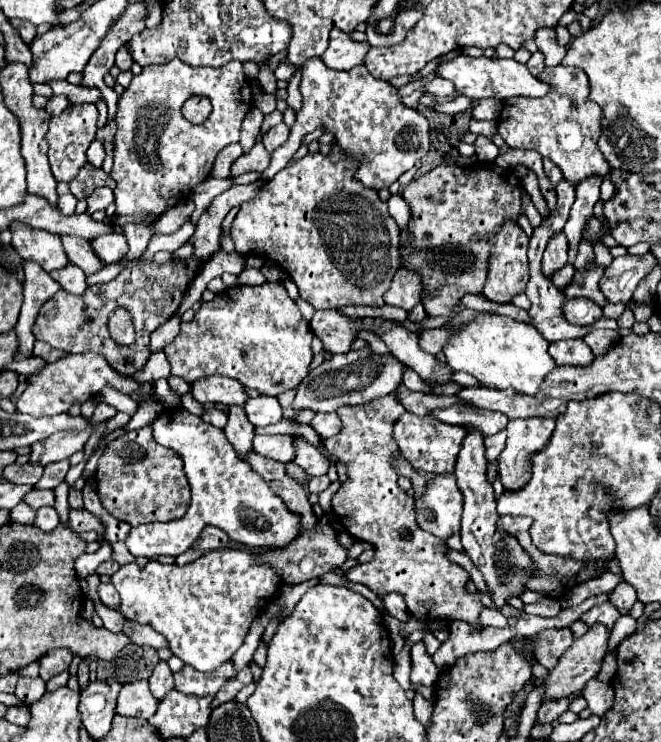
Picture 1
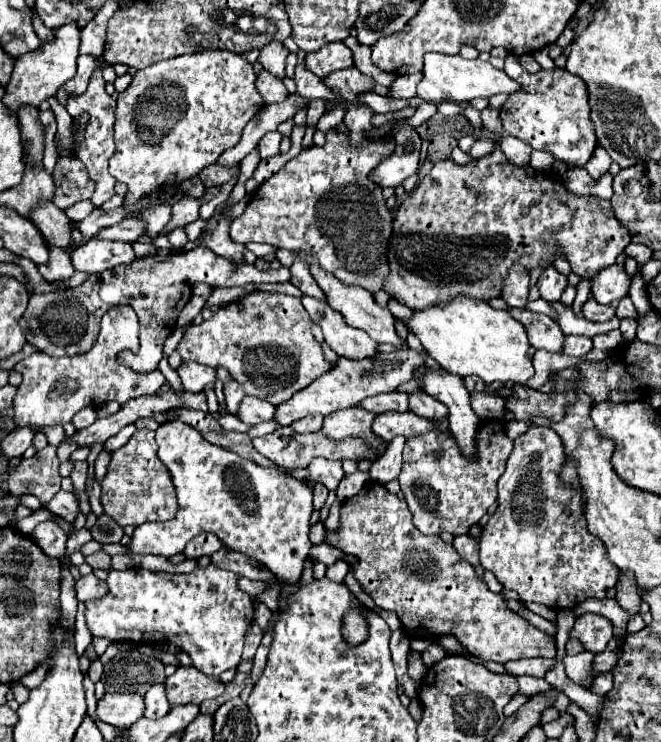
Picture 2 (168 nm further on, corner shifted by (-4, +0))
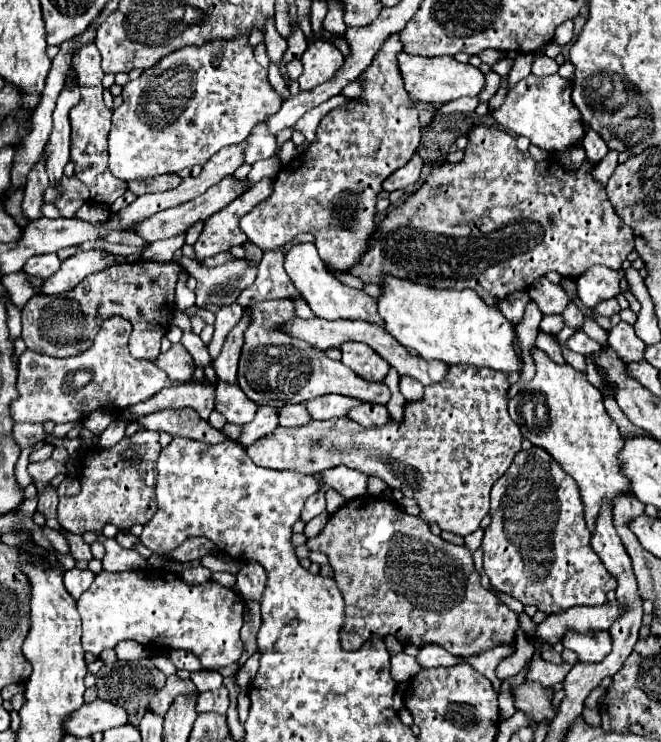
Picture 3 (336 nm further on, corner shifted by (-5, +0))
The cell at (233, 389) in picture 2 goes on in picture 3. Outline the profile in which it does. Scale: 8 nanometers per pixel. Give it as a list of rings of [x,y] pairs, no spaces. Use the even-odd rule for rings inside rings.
[[[246,308],[240,322],[228,332],[226,342],[224,342],[224,346],[220,350],[220,356],[212,362],[218,378],[228,382],[228,384],[236,384],[238,358],[240,358],[240,350],[242,350],[242,342],[244,342],[244,330],[246,330],[248,324],[250,324],[250,312]]]

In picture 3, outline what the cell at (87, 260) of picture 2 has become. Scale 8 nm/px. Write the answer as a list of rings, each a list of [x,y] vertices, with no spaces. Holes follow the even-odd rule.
[[[104,250],[76,252],[74,256],[70,256],[68,260],[62,262],[60,270],[54,272],[52,278],[44,280],[40,292],[46,294],[46,296],[48,294],[56,296],[56,294],[68,292],[70,288],[78,286],[88,274],[106,270],[108,266],[114,266],[114,264],[120,264],[120,262],[126,262],[126,258],[110,254],[110,252],[104,252]]]

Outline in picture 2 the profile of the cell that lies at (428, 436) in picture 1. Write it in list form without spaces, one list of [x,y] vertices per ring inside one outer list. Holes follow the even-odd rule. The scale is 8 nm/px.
[[[389,412],[389,414],[379,414],[373,422],[373,432],[381,438],[385,438],[387,442],[391,442],[397,434],[405,436],[405,438],[413,438],[417,434],[425,434],[425,432],[439,432],[439,426],[433,420],[421,418],[413,412]]]

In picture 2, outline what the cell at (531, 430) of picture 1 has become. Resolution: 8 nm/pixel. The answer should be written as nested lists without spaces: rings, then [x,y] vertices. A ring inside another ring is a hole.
[[[529,426],[513,444],[515,448],[507,460],[507,468],[499,478],[499,506],[483,526],[483,536],[479,540],[481,566],[491,570],[503,588],[517,590],[523,602],[539,602],[553,610],[575,608],[587,598],[605,598],[607,590],[617,584],[619,568],[609,562],[605,544],[589,534],[587,522],[579,520],[583,516],[581,496],[557,478],[565,462],[565,448],[559,434],[549,426]]]

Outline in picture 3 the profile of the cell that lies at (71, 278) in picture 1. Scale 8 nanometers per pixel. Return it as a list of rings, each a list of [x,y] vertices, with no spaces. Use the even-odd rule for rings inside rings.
[[[40,254],[40,256],[34,256],[34,258],[28,258],[26,260],[26,266],[24,266],[24,272],[28,276],[36,276],[36,278],[50,278],[56,270],[60,268],[60,260],[56,254]]]

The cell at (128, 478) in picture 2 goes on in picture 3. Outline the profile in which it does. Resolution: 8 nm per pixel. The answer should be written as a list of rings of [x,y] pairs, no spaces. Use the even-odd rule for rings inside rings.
[[[140,428],[134,436],[122,438],[118,444],[112,448],[88,448],[84,456],[80,458],[80,492],[70,498],[60,498],[58,504],[58,524],[66,528],[72,534],[84,534],[84,532],[100,532],[102,526],[114,524],[118,530],[130,530],[134,524],[146,524],[154,512],[156,512],[156,502],[154,502],[154,486],[156,486],[156,466],[154,462],[158,460],[160,454],[160,442],[158,434],[152,430]]]

